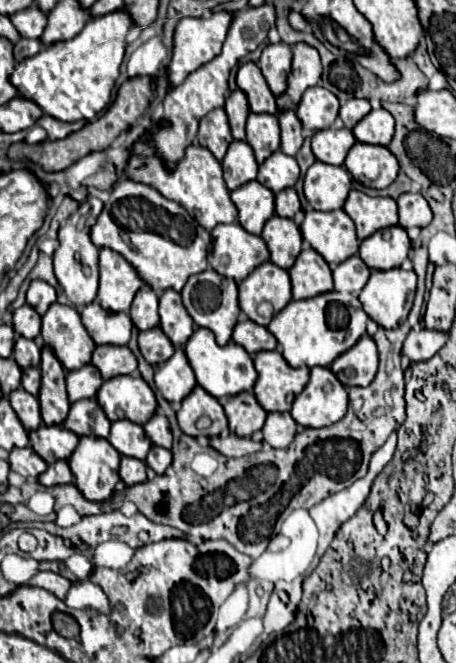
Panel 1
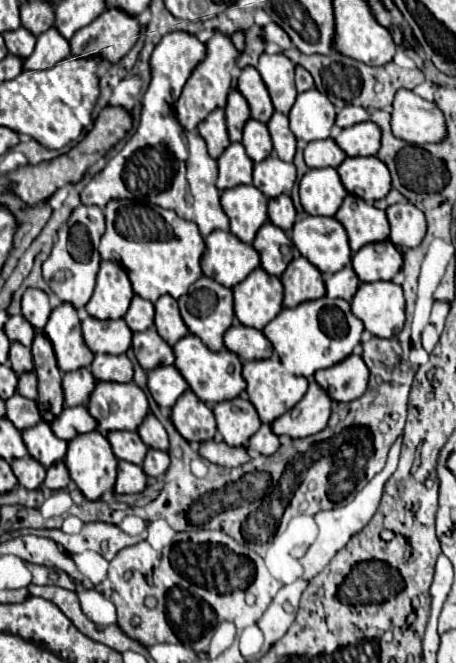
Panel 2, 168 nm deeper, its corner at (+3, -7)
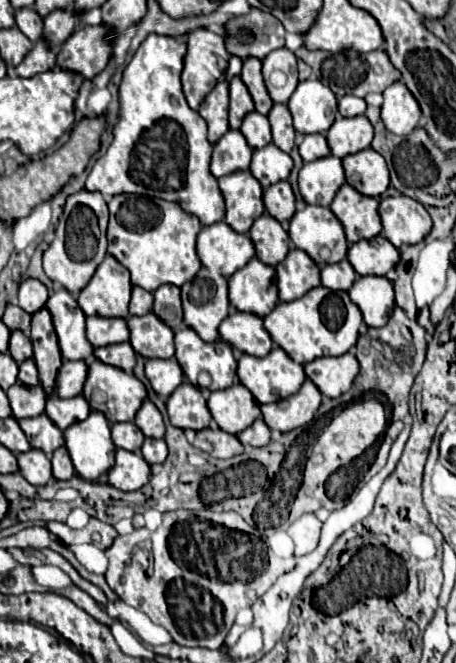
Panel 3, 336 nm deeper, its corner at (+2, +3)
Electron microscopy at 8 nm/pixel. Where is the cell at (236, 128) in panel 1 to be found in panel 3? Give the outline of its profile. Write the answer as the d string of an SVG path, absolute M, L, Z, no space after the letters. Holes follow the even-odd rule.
M233 76L231 84L229 84L229 96L231 96L231 104L229 104L229 126L233 130L239 130L245 114L253 112L253 100L249 90L245 88L243 80L239 76Z

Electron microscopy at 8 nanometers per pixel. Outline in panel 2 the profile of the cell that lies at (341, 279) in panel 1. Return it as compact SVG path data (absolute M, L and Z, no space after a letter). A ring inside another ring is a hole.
M350 264L330 276L330 288L328 288L328 276L326 276L326 296L330 296L330 298L342 298L342 300L350 302L358 290L358 286L360 286L360 280Z

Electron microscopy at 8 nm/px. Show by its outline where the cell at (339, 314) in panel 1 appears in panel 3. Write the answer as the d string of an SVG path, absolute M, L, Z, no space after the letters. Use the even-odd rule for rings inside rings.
M317 286L293 302L279 302L273 312L265 316L265 330L295 362L307 364L321 356L341 356L349 352L357 342L361 322L361 310L349 300L347 292L329 292Z

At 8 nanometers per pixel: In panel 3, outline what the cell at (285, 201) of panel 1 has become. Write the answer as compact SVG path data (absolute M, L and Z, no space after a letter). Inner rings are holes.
M281 180L281 182L265 188L263 204L275 220L287 222L295 212L295 196L293 196L291 184L287 180Z

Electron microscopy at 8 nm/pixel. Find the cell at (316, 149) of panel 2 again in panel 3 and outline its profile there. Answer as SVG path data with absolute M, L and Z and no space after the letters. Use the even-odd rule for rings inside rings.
M307 134L303 136L303 142L299 144L299 154L303 158L303 162L313 162L317 158L329 156L329 146L323 134Z

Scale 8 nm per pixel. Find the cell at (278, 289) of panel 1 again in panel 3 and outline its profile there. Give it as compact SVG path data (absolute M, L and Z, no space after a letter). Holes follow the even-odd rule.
M251 258L229 278L229 302L241 312L267 316L277 304L275 268Z

